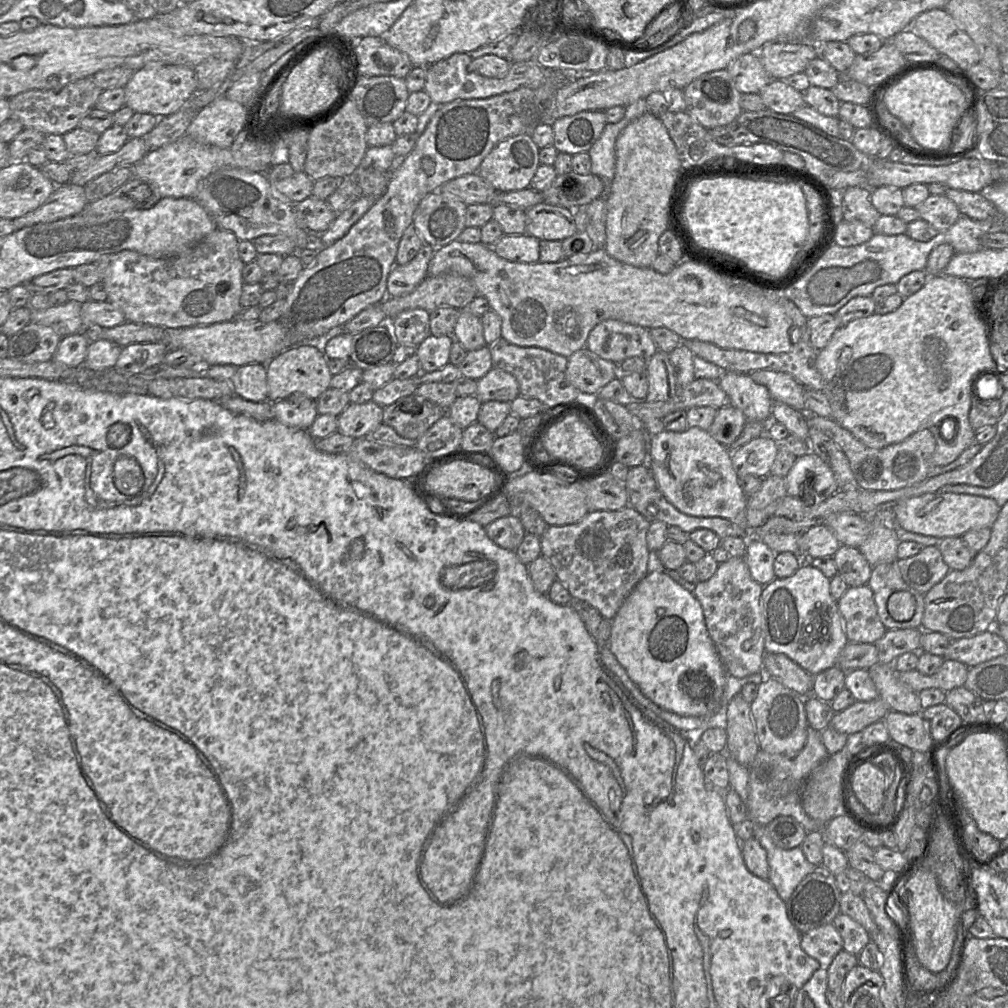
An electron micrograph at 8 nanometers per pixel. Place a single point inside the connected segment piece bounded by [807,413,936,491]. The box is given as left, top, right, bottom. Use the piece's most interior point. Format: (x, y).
(908, 462)

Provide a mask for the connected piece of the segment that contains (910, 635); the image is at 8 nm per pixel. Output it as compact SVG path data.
M920 628L891 629L874 643L878 650L879 663L892 665L897 657L906 652L921 651L920 640L923 630Z

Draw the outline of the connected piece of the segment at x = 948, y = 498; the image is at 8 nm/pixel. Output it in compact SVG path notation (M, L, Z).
M926 493L908 498L894 506L896 521L905 530L927 536L961 537L967 531L991 528L1000 511L997 502L988 497L957 493Z

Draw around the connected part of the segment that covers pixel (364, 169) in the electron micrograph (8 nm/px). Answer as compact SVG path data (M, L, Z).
M391 145L368 147L360 166L351 176L361 188L361 196L381 196L388 186L394 157Z

